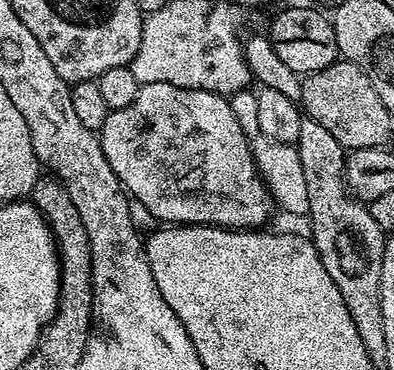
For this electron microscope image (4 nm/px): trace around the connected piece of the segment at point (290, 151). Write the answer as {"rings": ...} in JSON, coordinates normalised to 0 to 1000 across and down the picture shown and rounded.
{"rings":[[[645,246],[596,249],[581,268],[591,319],[602,319],[602,341],[612,341],[612,351],[632,384],[647,446],[668,481],[668,495],[678,500],[678,516],[685,519],[690,543],[706,559],[711,551],[739,584],[777,586],[787,568],[784,535],[777,530],[774,478],[764,459],[764,430],[756,424],[751,392],[693,384],[688,373],[673,373],[673,362],[662,362],[662,351],[652,341]]]}

